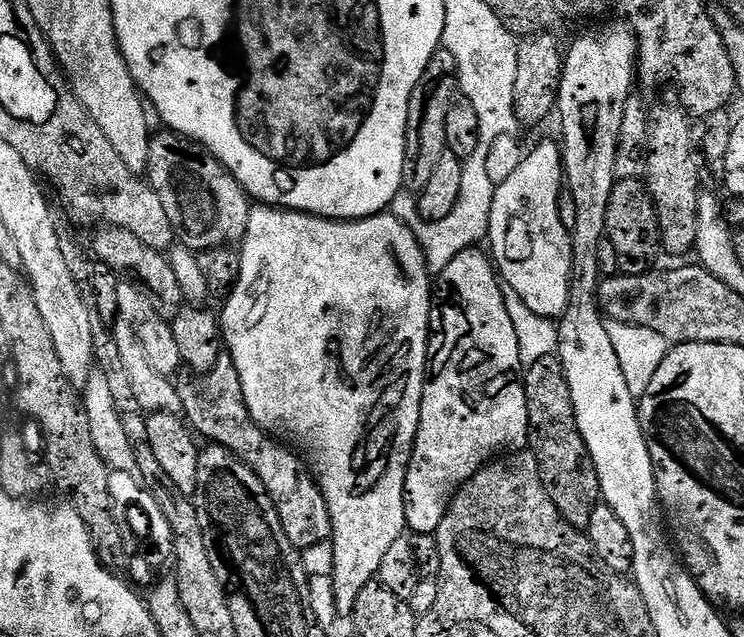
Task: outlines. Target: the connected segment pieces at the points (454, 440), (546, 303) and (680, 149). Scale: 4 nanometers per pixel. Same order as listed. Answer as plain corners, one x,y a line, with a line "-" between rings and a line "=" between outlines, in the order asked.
469,250
460,253
452,262
447,263
446,270
448,270
448,293
444,296
444,309
439,309
438,320
444,323
444,341
440,344
434,352
434,371
431,373
430,379
427,383
427,392
424,396
424,408
421,414
420,435
416,446
415,464
410,472
410,479
408,481
408,528
411,531
416,531
415,534
420,538
428,538
439,533
445,518
448,517
448,509
452,507
453,499
457,492
464,487
468,481
474,479
480,471
491,464
493,460
497,459
501,454
512,454
517,450
524,450
530,444
530,421
527,415
516,412
504,412
504,408
500,405
500,392
504,392
508,388
508,375
511,372
516,372
520,368
520,348
522,349
522,332
516,324
512,321
512,312
507,308
508,300
504,297
505,285
502,283
501,277
498,275
498,268
492,265
492,260
484,252
476,252
478,250
=
557,143
532,148
522,167
511,173
496,189
495,199
508,215
508,229
504,232
504,256
508,261
504,268
502,264
502,276
510,286
512,283
518,295
524,296
525,304
538,316
563,317
574,300
574,236
568,233
564,216
560,213
560,191
565,191
565,188
566,156
=
679,106
665,107
655,126
650,149
653,155
649,187
661,209
665,247
674,254
686,254
697,247
700,234
700,192
702,172
708,165
701,127

